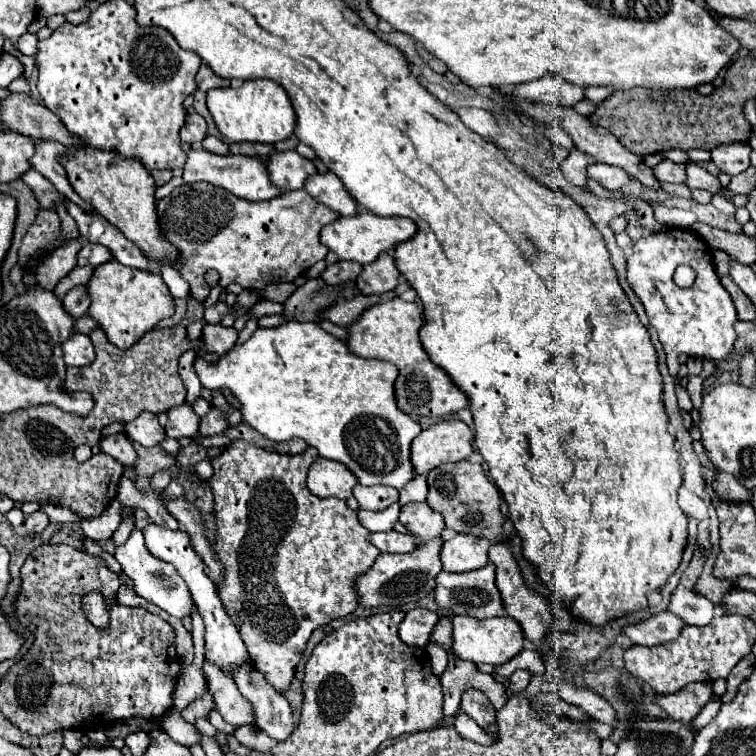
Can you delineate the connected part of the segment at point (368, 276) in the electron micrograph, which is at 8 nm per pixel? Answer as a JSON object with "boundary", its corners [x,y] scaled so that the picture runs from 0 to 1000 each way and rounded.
{"boundary":[[[508,333],[497,349],[481,352],[479,362],[471,368],[471,378],[479,389],[508,389],[521,384],[529,370],[529,357],[524,354],[519,333]]]}

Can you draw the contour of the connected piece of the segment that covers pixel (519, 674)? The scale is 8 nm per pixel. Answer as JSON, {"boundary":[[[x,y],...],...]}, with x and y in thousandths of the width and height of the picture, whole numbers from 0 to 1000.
{"boundary":[[[683,886],[677,894],[675,894],[675,910],[677,915],[690,915],[701,902],[701,892],[696,886]]]}

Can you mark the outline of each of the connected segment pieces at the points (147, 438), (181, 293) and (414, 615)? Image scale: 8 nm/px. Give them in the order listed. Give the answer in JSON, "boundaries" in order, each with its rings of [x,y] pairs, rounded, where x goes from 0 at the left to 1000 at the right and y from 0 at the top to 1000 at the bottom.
{"boundaries":[[[[188,545],[180,556],[169,558],[164,563],[167,577],[172,574],[172,579],[188,590],[206,590],[214,585],[214,579],[220,579],[214,563],[209,561],[206,548],[198,545]]],[[[212,352],[212,360],[214,360],[214,368],[217,368],[217,373],[220,373],[220,378],[225,381],[225,386],[228,386],[230,394],[251,392],[251,378],[249,378],[249,373],[246,373],[228,352]]],[[[549,804],[534,815],[526,828],[526,841],[540,854],[561,857],[566,849],[566,836],[571,836],[571,825],[577,825],[579,812],[562,804]]]]}

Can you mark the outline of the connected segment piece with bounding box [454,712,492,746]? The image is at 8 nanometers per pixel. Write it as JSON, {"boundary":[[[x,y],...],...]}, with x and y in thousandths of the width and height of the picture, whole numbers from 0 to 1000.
{"boundary":[[[608,942],[608,944],[603,947],[603,952],[601,952],[601,963],[608,968],[608,974],[614,974],[614,976],[619,976],[619,979],[627,979],[627,981],[632,981],[632,984],[643,984],[643,987],[651,984],[648,974],[640,971],[638,963],[632,963],[630,955],[624,955],[622,947],[616,947],[614,942]]]}

